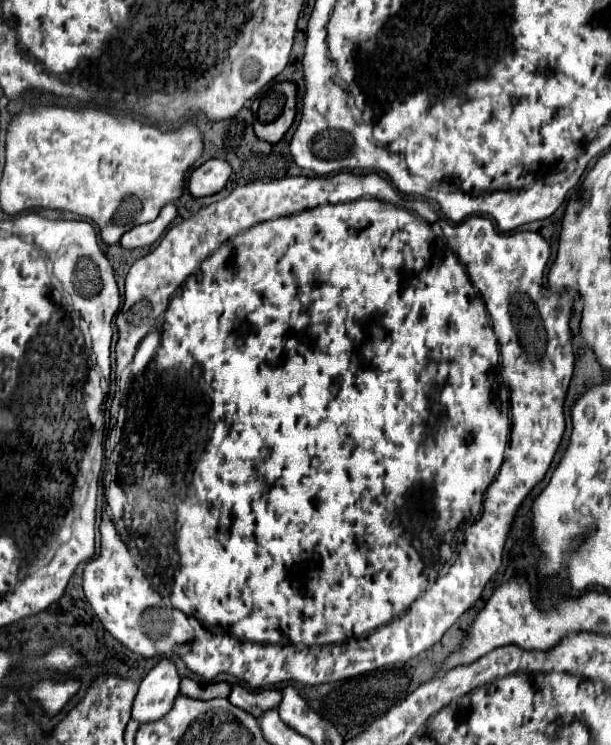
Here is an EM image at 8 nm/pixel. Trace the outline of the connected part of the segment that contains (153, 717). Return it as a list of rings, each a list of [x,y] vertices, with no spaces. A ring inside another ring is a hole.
[[[162,659],[140,683],[134,699],[132,719],[140,725],[162,719],[180,693],[180,675],[170,659]]]

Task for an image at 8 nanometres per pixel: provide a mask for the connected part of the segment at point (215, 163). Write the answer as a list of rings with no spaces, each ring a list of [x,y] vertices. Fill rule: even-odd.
[[[210,159],[192,173],[190,183],[188,183],[188,191],[194,197],[214,195],[226,185],[230,173],[232,173],[232,167],[226,159]]]

